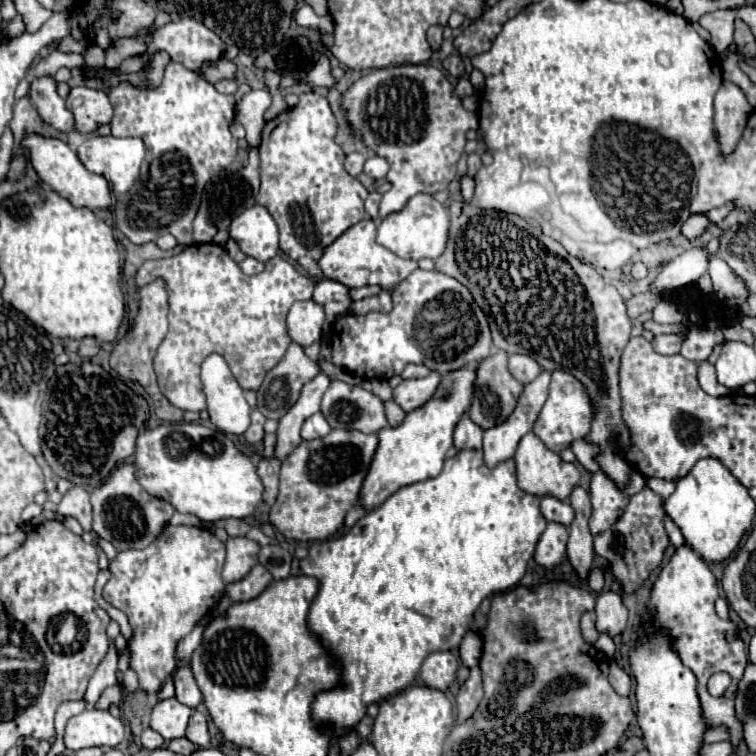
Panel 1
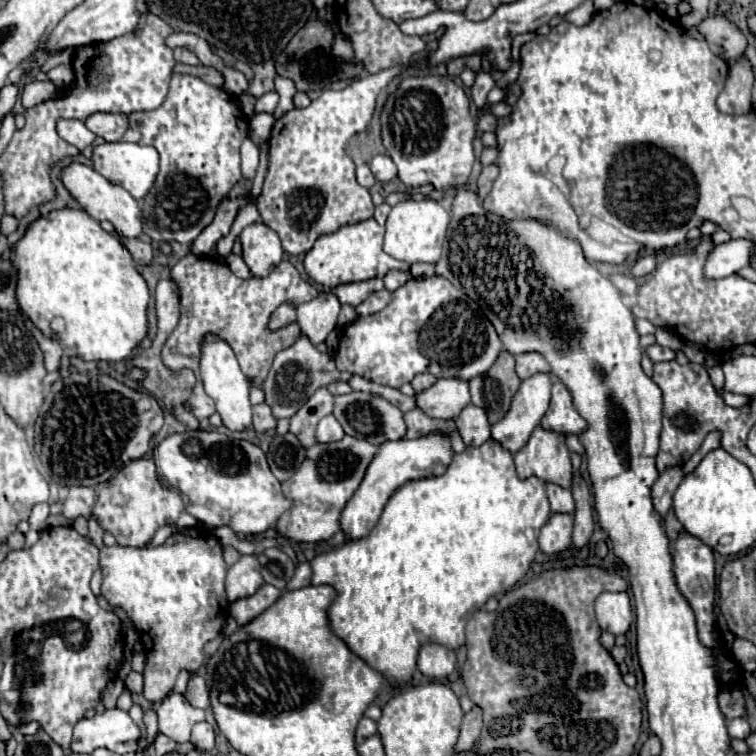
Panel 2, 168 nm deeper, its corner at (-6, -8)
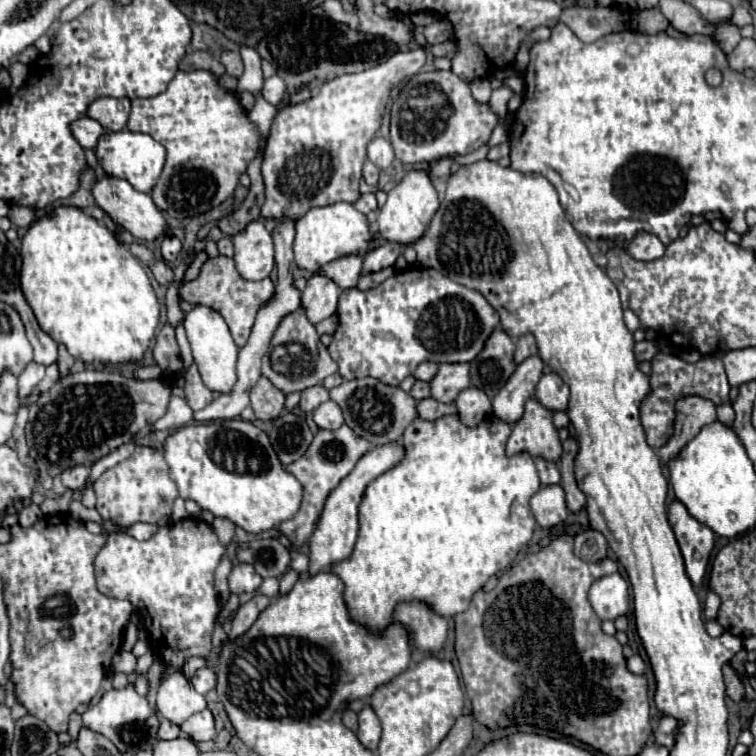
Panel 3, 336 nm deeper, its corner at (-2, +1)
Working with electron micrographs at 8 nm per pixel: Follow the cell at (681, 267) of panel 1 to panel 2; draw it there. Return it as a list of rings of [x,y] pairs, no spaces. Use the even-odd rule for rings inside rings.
[[[729,240],[715,246],[715,252],[707,258],[707,278],[725,278],[739,272],[751,262],[755,242],[751,240]]]

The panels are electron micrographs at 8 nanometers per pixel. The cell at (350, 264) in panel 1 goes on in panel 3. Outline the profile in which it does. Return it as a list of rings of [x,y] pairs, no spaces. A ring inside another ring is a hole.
[[[335,203],[327,207],[315,207],[307,215],[303,215],[297,223],[295,233],[295,261],[299,269],[305,269],[309,273],[317,273],[323,265],[345,257],[345,255],[367,255],[375,247],[381,247],[383,241],[375,231],[371,231],[371,225],[365,217],[365,213],[357,211],[351,203]]]

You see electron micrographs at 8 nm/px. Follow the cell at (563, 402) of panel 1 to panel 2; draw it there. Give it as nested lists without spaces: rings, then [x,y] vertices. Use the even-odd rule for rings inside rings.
[[[559,380],[553,384],[551,404],[541,420],[541,426],[547,430],[555,430],[559,434],[579,434],[587,428],[587,422],[573,408],[569,390]]]

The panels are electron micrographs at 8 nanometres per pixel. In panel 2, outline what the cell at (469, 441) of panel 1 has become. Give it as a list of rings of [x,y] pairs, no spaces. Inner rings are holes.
[[[469,404],[459,416],[455,416],[459,434],[467,446],[481,446],[491,438],[491,426],[483,408]]]

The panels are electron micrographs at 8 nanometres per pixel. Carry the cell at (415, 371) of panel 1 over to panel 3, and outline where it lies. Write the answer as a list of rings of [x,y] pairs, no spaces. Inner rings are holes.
[[[427,361],[427,363],[421,363],[421,365],[413,371],[413,377],[415,377],[415,379],[419,379],[419,381],[431,381],[431,379],[433,379],[433,375],[437,373],[437,369],[439,369],[439,365],[437,365],[437,363]]]

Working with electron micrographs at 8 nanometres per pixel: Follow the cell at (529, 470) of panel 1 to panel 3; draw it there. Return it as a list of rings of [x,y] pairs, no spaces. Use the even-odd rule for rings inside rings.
[[[529,399],[525,405],[525,415],[513,425],[513,433],[507,441],[507,455],[527,451],[531,457],[543,457],[557,463],[561,459],[563,447],[551,421],[553,413],[537,399]]]

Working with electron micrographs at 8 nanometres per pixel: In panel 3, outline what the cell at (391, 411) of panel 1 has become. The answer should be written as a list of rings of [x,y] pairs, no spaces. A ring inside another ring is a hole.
[[[421,399],[417,401],[417,413],[419,413],[419,419],[425,419],[425,421],[435,421],[435,419],[441,419],[441,417],[447,417],[447,415],[455,415],[457,409],[455,405],[445,405],[445,403],[439,403],[435,399]]]

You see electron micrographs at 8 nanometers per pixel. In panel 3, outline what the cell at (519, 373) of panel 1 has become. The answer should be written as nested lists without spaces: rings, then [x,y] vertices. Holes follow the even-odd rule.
[[[523,335],[517,339],[517,351],[515,351],[515,363],[521,363],[523,359],[537,353],[537,343],[533,335]]]

